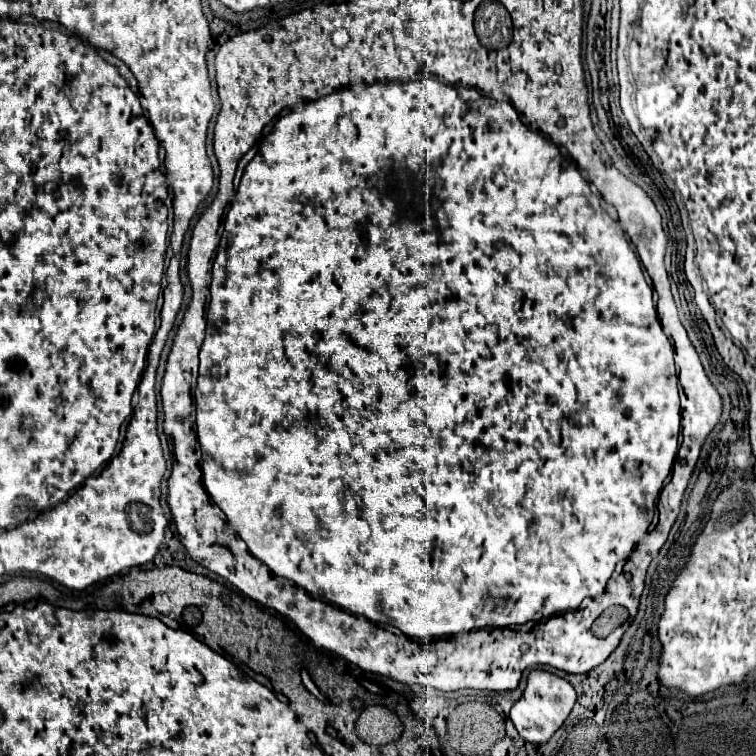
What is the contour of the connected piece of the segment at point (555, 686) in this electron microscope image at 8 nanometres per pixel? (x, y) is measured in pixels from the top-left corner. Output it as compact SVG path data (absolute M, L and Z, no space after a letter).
M535 669L529 673L527 677L527 687L521 695L521 699L511 707L511 721L515 725L515 729L519 731L519 735L529 741L529 743L547 743L551 739L551 735L565 723L565 719L569 717L573 705L577 701L577 693L573 689L573 685L549 671L543 669Z

